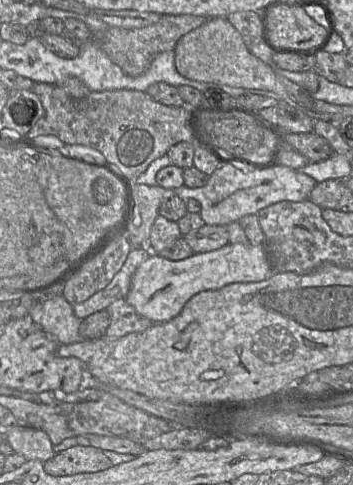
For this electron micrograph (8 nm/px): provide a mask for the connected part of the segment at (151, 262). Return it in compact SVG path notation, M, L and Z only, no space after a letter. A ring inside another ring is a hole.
M228 243L220 249L195 253L179 261L172 261L153 253L135 271L125 300L139 315L153 323L162 323L176 317L184 305L201 291L217 290L233 283L263 281L272 273L273 269L264 245Z

